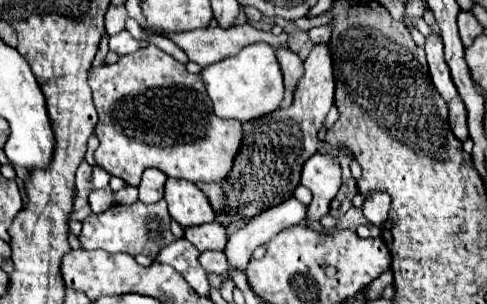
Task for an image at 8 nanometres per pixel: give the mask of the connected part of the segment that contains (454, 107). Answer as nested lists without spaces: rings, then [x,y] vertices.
[[[459,97],[449,103],[449,125],[459,141],[465,141],[469,137],[469,133],[467,133],[467,109]]]

